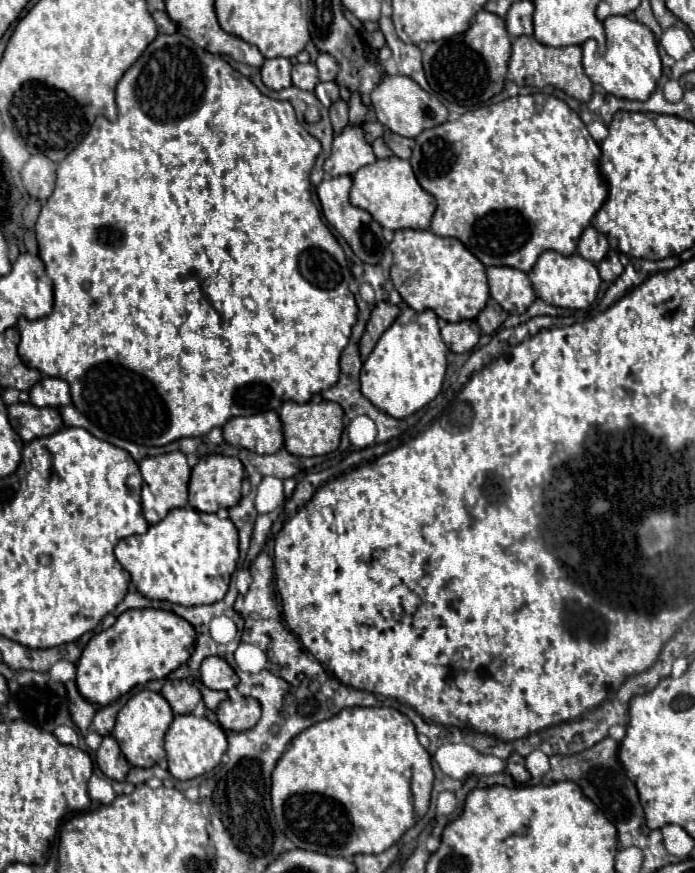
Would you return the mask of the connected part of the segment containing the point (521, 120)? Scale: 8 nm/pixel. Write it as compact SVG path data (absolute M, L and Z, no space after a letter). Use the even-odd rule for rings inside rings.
M544 93L516 95L516 97L510 97L510 99L504 99L504 101L474 109L474 111L466 111L456 121L446 121L446 123L442 123L438 127L426 129L424 133L420 133L416 137L416 147L414 147L414 153L410 157L410 163L414 167L418 183L428 193L432 193L436 197L436 213L432 217L430 229L436 235L442 235L442 237L460 239L468 247L468 251L472 255L476 255L486 267L490 267L490 265L506 265L506 267L516 267L516 269L520 269L524 273L528 273L534 267L534 263L540 257L540 253L544 253L548 249L556 251L560 255L572 255L576 251L576 241L578 241L580 233L590 225L592 217L602 207L602 203L604 203L604 199L608 195L606 183L604 183L604 179L600 175L600 169L598 169L598 161L600 161L600 147L590 137L586 125L578 117L578 113L572 111L558 97L544 95Z

